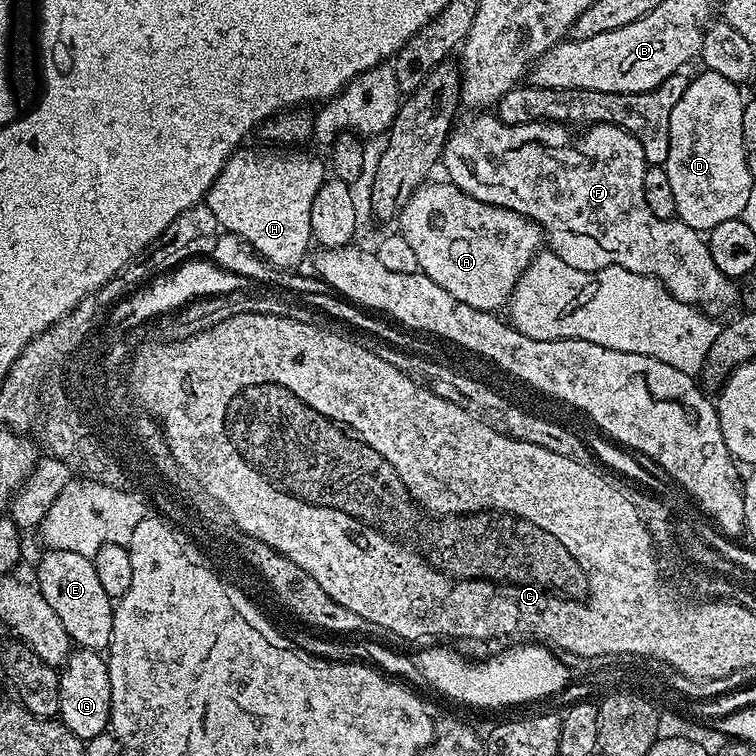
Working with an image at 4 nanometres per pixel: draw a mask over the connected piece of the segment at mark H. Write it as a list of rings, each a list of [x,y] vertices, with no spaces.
[[[242,146],[238,148],[229,157],[228,162],[224,169],[218,174],[216,181],[210,186],[208,195],[206,197],[206,203],[210,210],[214,210],[214,218],[218,218],[221,229],[225,233],[232,233],[238,238],[244,240],[244,243],[248,245],[261,259],[267,261],[272,268],[276,270],[292,270],[300,264],[309,255],[308,247],[313,247],[314,241],[312,239],[312,231],[310,230],[310,210],[314,206],[314,198],[318,194],[318,190],[324,184],[326,179],[326,164],[319,160],[316,156],[311,156],[310,153],[304,152],[308,150],[293,150],[288,146],[260,146],[264,148],[248,148],[249,146]]]

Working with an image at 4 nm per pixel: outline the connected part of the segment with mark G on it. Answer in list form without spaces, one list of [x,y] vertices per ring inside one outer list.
[[[77,647],[63,668],[59,669],[59,673],[62,694],[62,706],[58,717],[60,723],[66,726],[66,730],[78,734],[78,738],[85,742],[95,736],[105,735],[112,722],[107,659],[99,651]]]

